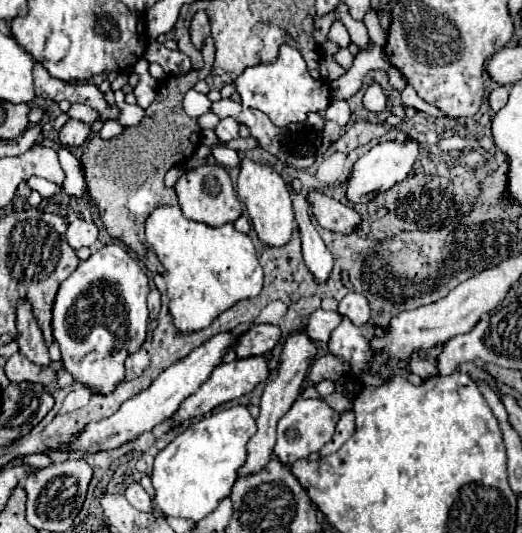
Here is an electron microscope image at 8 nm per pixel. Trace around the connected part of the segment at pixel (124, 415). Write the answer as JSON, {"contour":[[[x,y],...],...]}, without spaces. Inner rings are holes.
{"contour":[[[218,333],[216,337],[208,339],[204,345],[200,345],[198,349],[194,349],[188,357],[184,357],[182,361],[170,365],[164,373],[160,373],[160,377],[142,393],[138,393],[136,397],[128,399],[120,411],[116,411],[112,417],[98,421],[98,423],[90,423],[86,427],[86,431],[80,433],[80,437],[72,443],[74,451],[84,451],[84,453],[96,453],[96,451],[104,451],[104,449],[116,449],[122,443],[138,437],[140,433],[152,431],[158,423],[166,421],[172,417],[172,413],[180,407],[180,403],[192,395],[212,373],[212,369],[222,361],[224,353],[236,343],[236,337],[232,333]]]}

